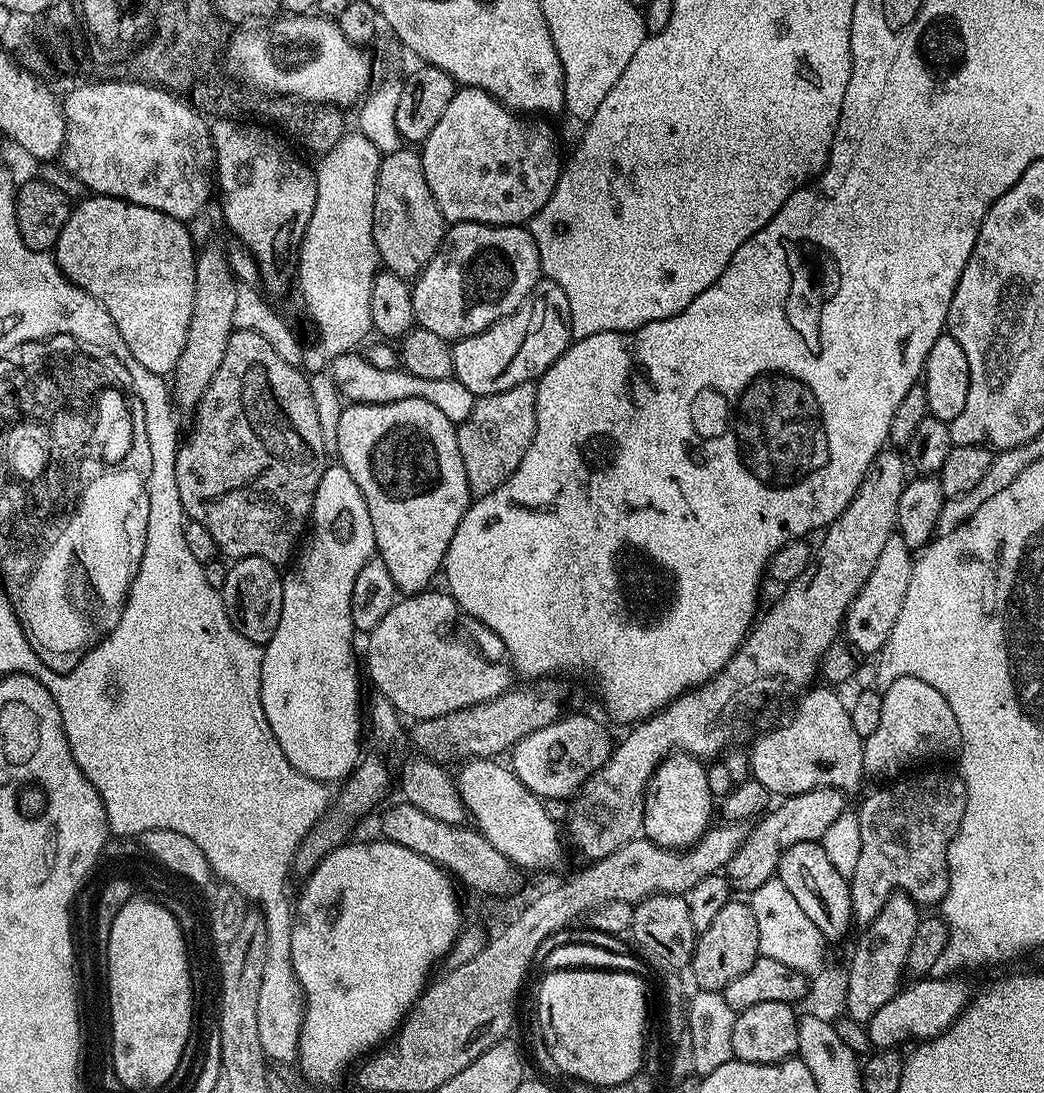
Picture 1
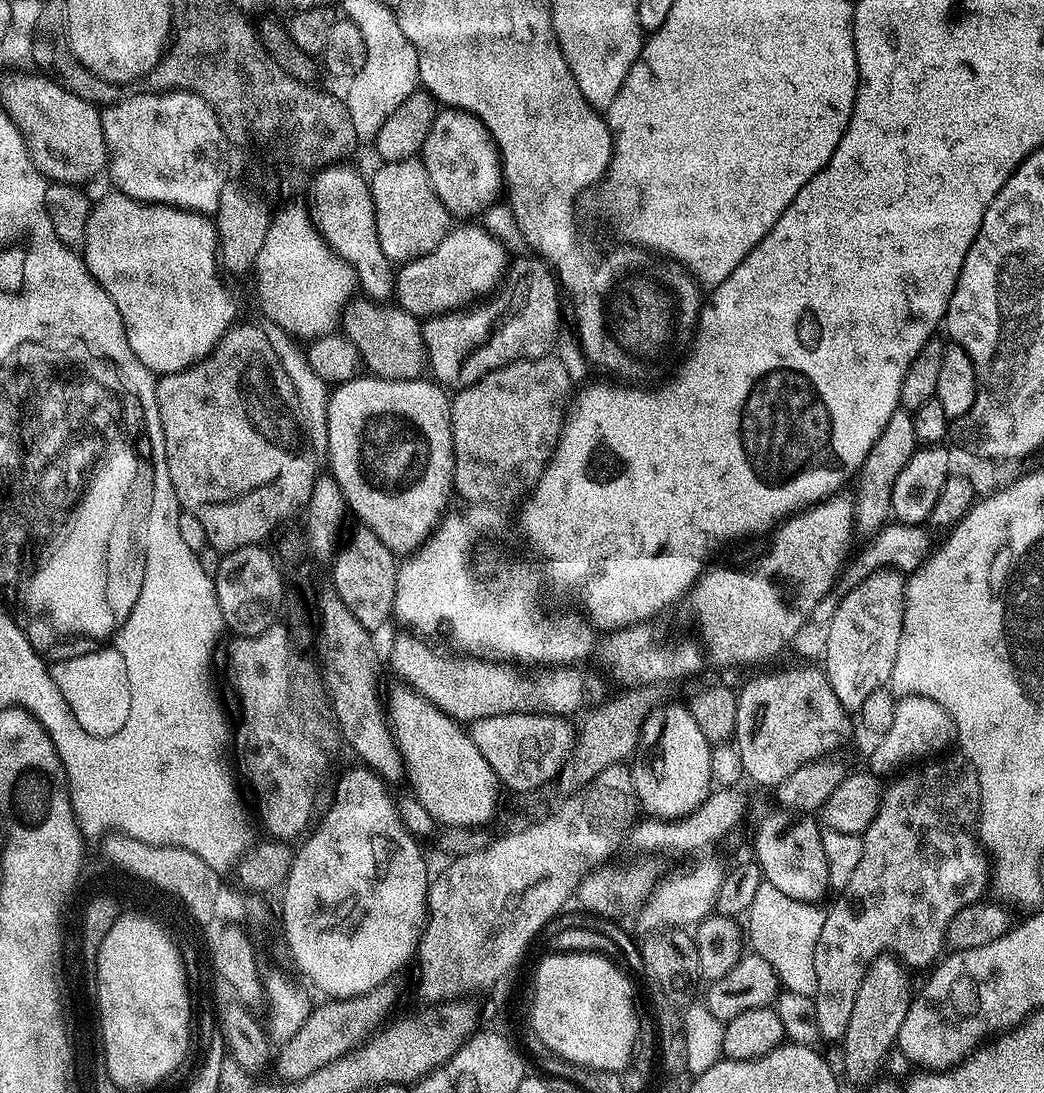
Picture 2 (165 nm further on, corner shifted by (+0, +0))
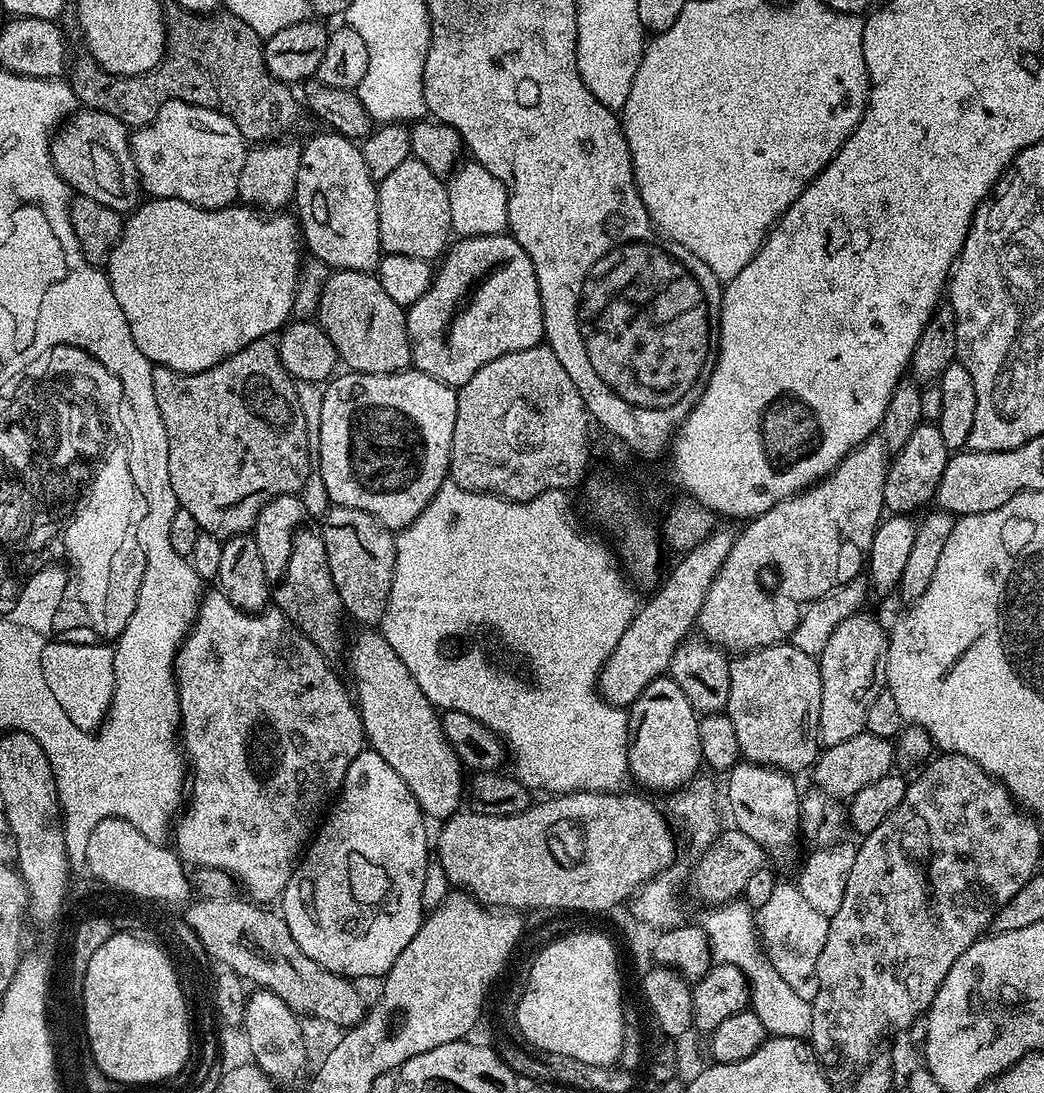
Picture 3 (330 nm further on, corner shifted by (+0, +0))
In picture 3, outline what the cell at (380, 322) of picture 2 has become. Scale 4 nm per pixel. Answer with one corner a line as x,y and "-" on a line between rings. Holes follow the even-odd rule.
333,271
320,289
318,323
334,344
339,363
345,369
389,376
405,371
412,364
412,343
408,337
405,309
382,290
373,273

